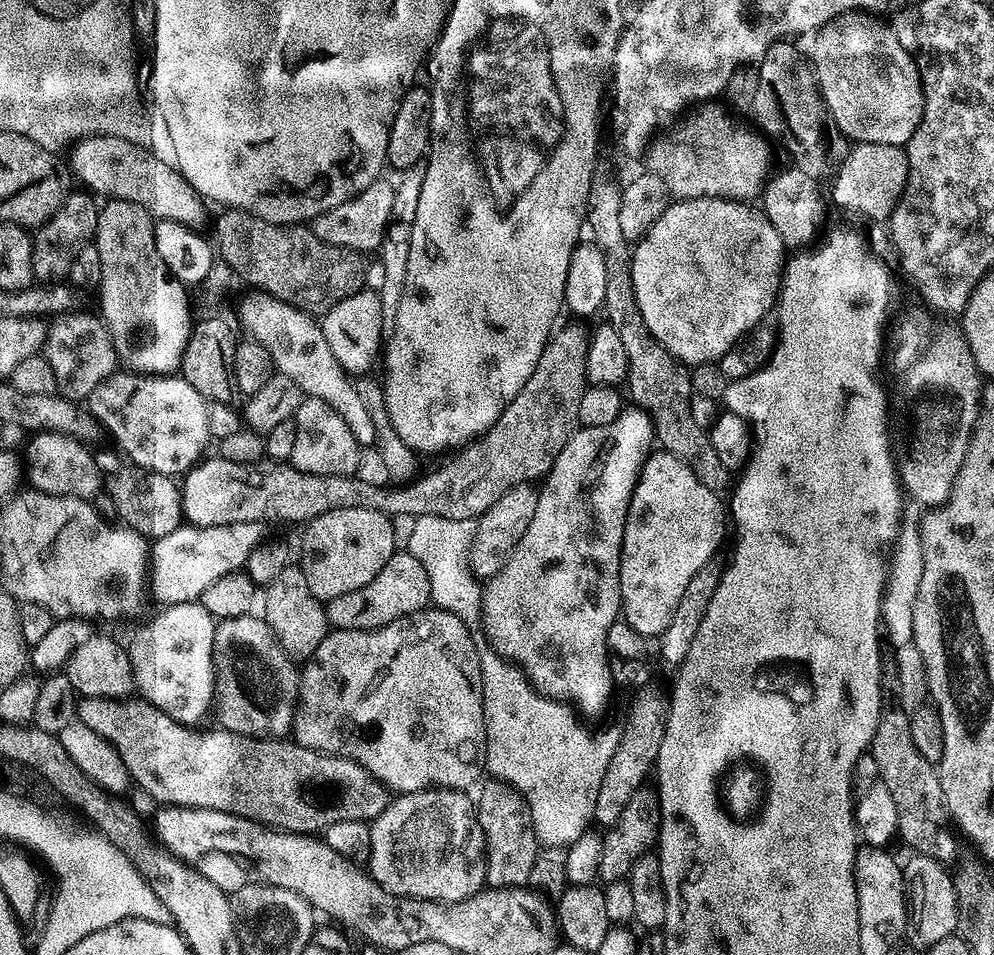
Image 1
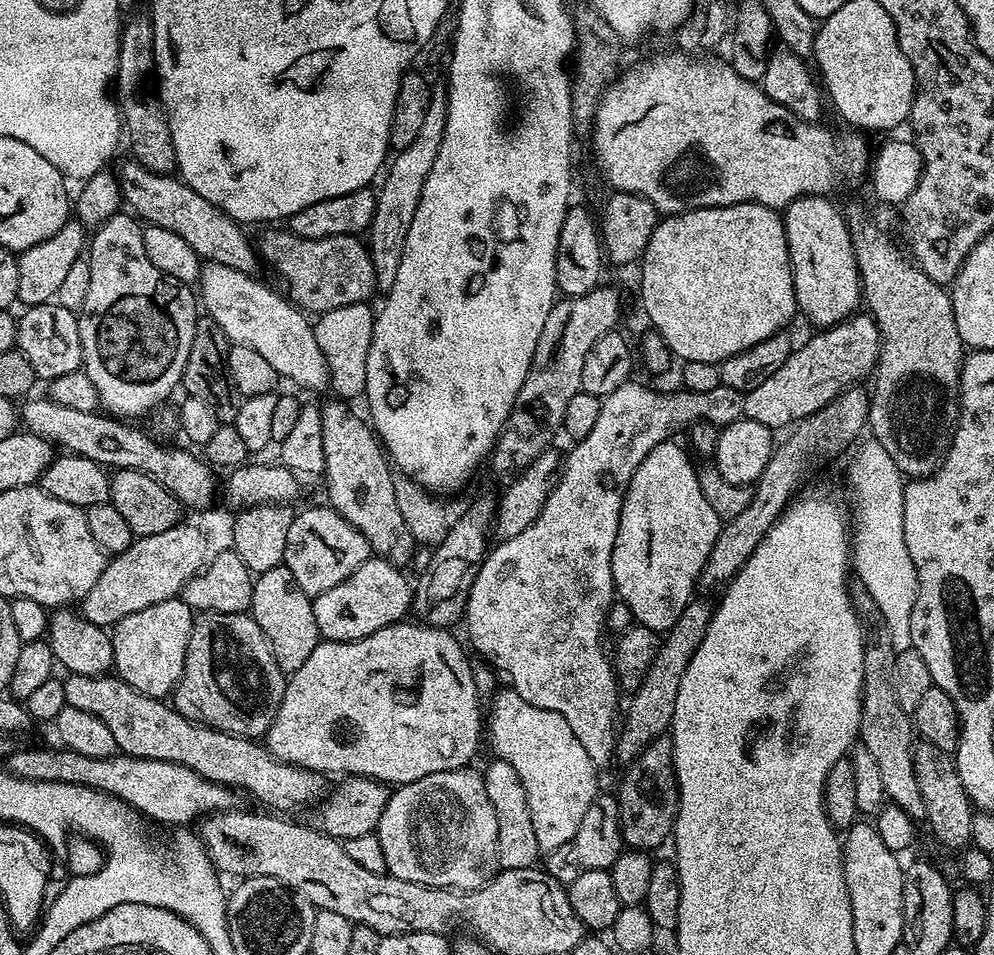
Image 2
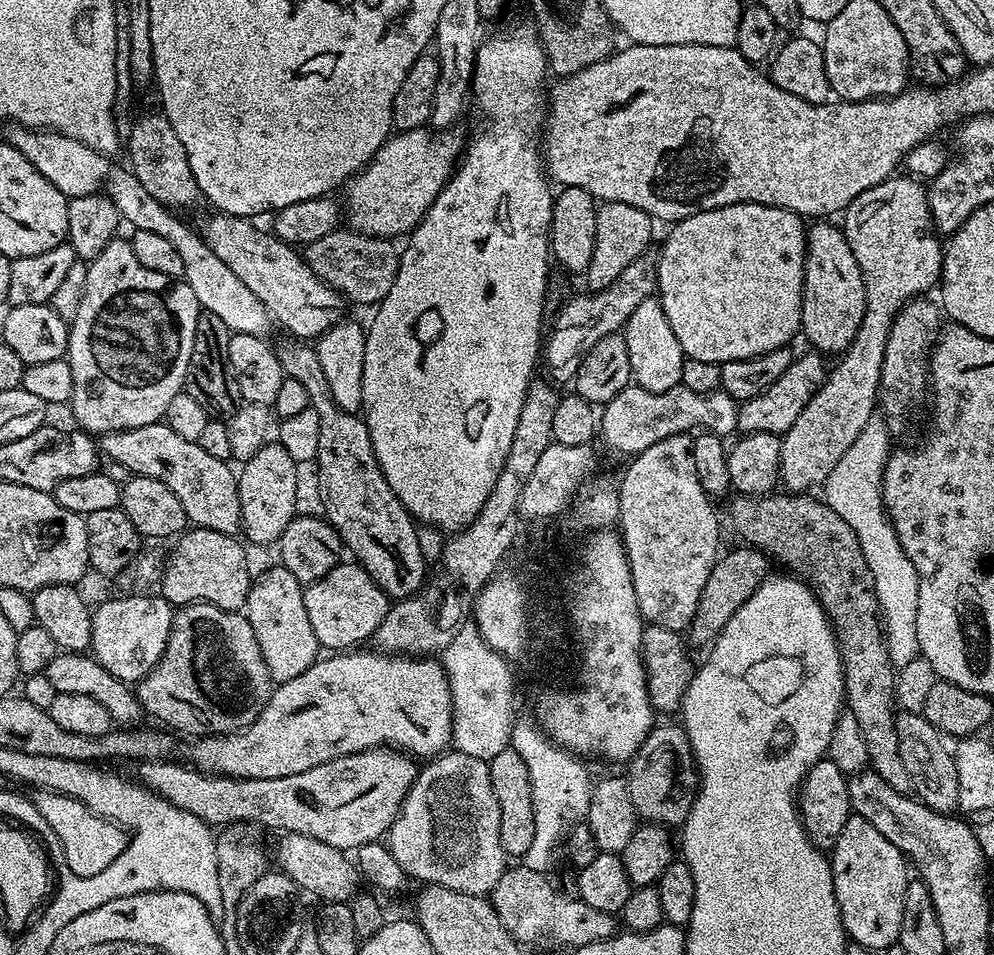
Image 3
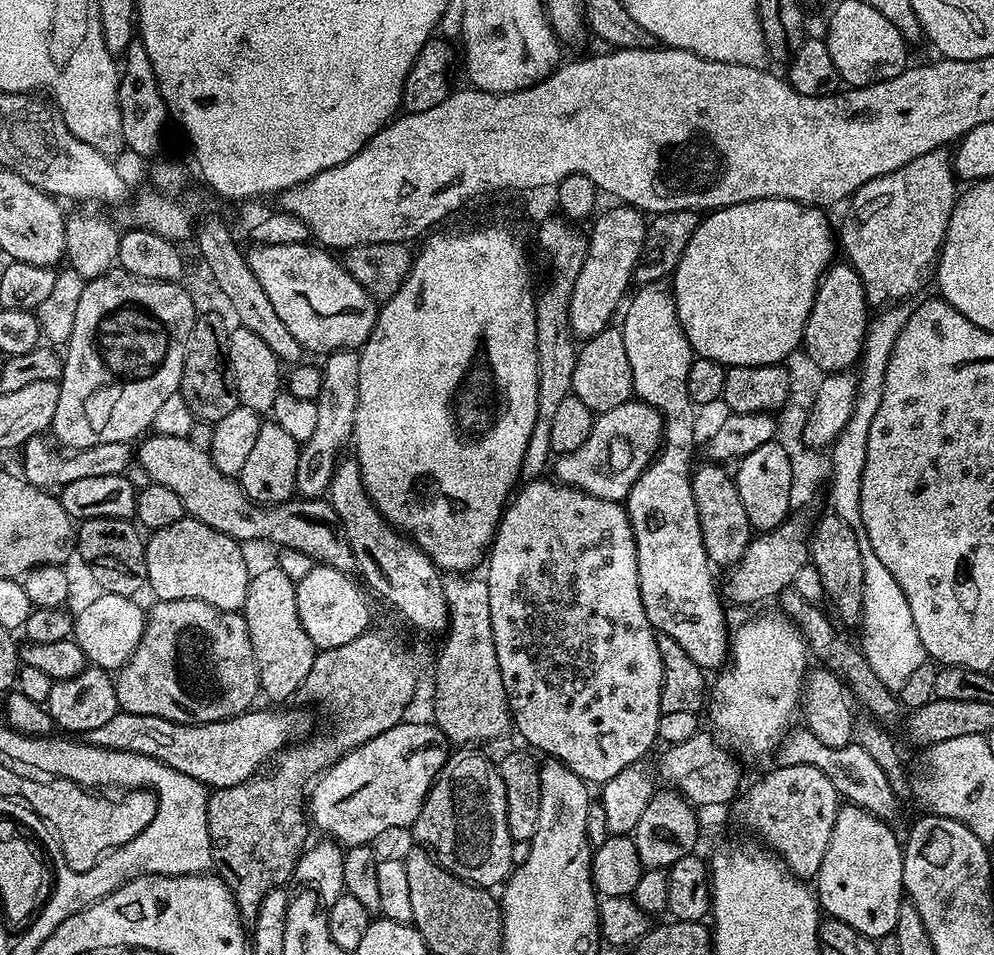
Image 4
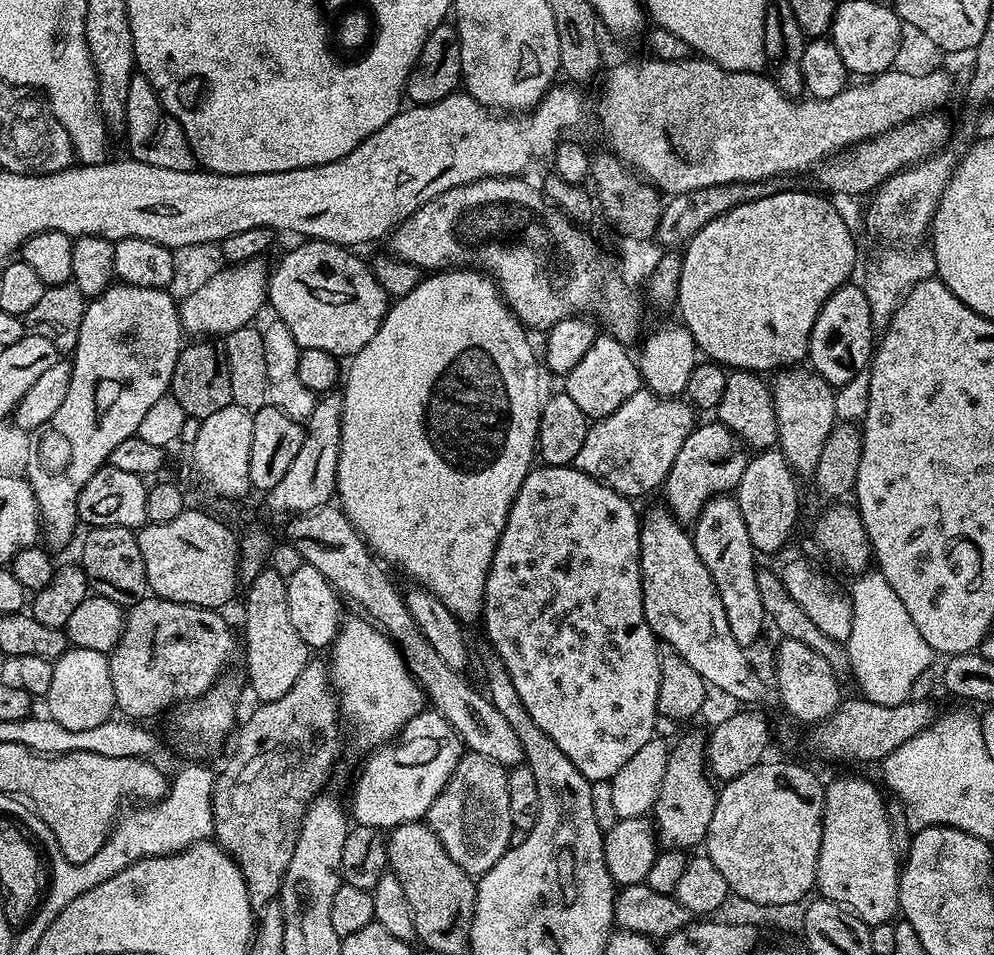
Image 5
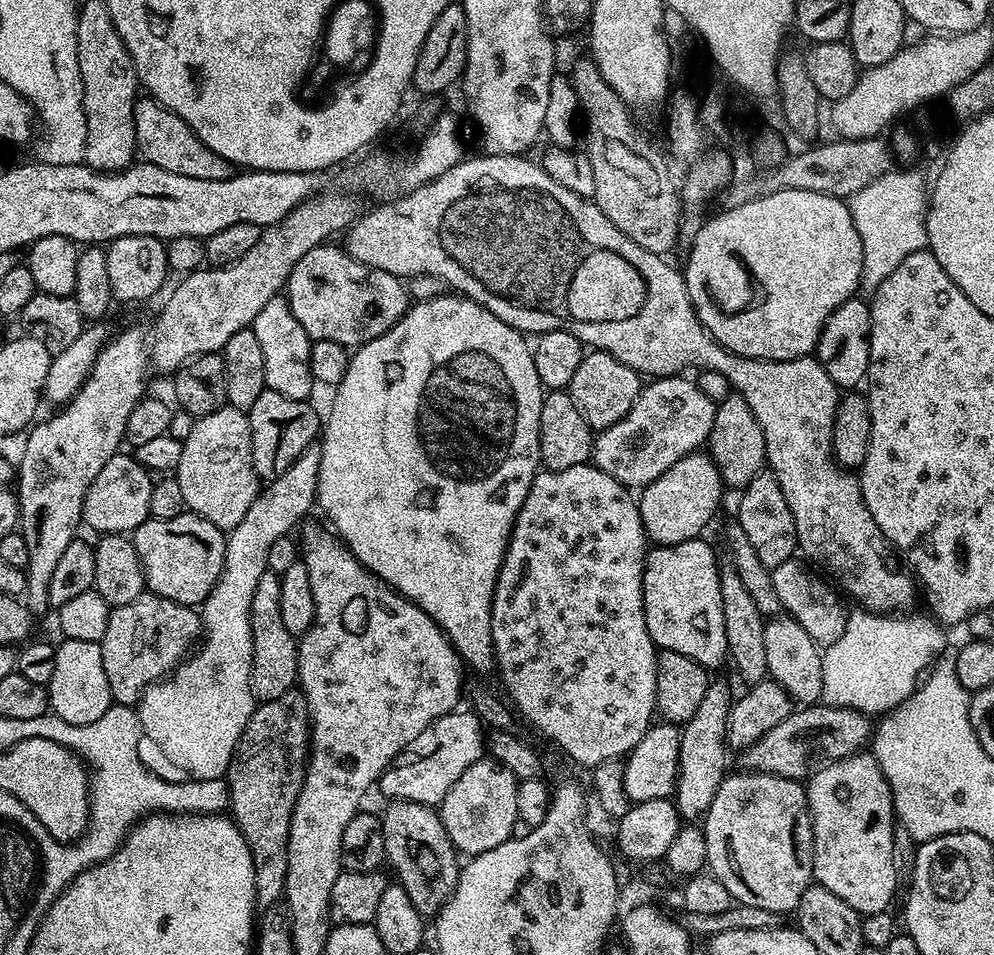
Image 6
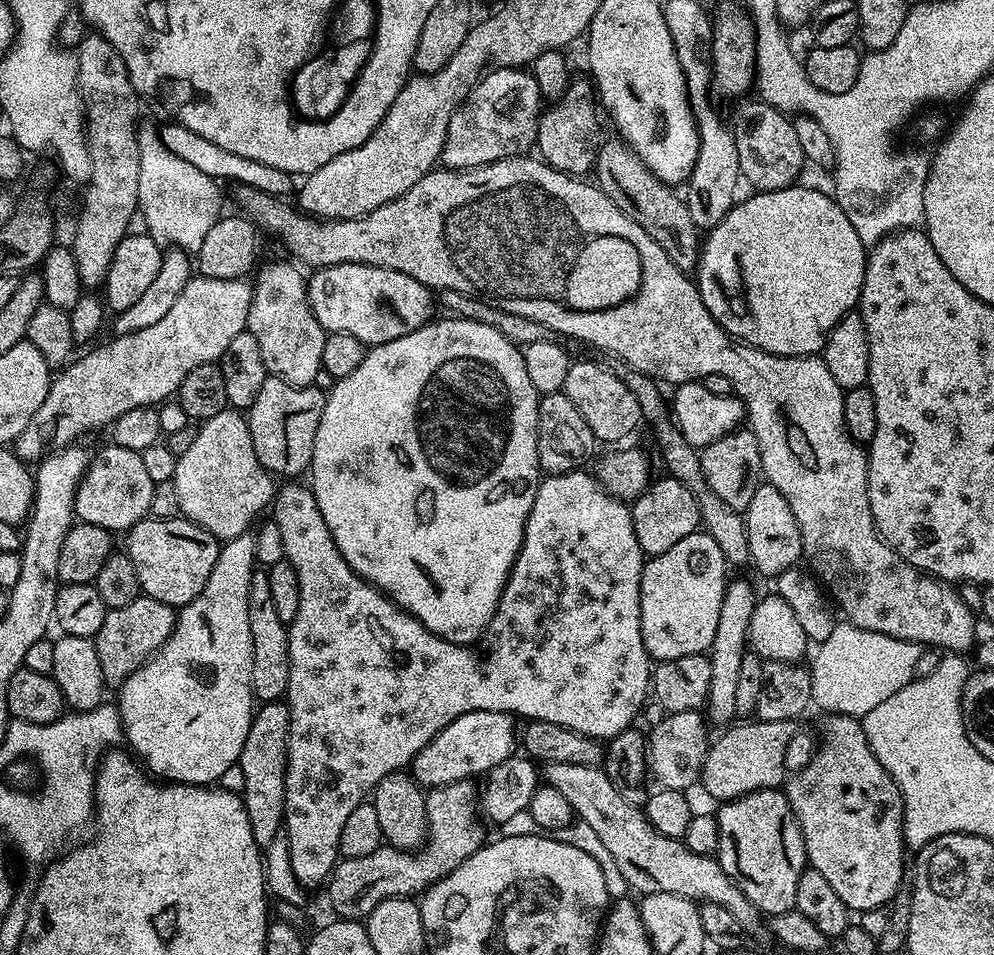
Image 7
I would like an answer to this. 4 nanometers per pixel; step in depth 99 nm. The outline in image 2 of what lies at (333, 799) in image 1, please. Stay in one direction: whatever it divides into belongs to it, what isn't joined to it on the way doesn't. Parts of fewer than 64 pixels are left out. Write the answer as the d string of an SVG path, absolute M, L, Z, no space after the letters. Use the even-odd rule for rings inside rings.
M68 674L63 682L67 707L86 710L86 714L102 718L123 755L181 764L210 782L225 784L241 793L249 792L258 803L265 804L260 806L280 814L292 814L288 812L307 804L317 805L330 791L329 777L325 773L282 762L263 743L247 736L231 736L229 732L219 732L205 724L194 724L163 699L134 690L134 686L115 675Z

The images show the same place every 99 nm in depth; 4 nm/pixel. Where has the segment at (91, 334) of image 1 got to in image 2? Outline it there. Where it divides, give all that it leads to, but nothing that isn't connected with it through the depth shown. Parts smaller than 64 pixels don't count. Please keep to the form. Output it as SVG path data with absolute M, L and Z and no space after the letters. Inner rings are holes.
M55 302L34 304L23 311L19 313L16 326L16 348L30 358L30 366L34 366L37 377L51 382L54 378L62 378L62 374L81 371L84 355L77 313Z

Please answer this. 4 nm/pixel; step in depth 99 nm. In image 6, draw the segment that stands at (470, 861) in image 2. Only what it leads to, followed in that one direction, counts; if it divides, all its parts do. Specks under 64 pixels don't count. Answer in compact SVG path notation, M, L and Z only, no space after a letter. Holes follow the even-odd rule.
M485 758L474 762L474 766L470 766L470 770L466 770L466 774L462 774L462 778L458 778L454 786L450 786L444 801L438 806L438 811L442 818L442 826L446 826L446 834L452 845L456 847L457 853L464 855L465 852L465 857L471 858L486 850L494 850L496 844L511 837L512 827L518 814L517 783L516 776L510 774L506 766L502 766L497 760Z

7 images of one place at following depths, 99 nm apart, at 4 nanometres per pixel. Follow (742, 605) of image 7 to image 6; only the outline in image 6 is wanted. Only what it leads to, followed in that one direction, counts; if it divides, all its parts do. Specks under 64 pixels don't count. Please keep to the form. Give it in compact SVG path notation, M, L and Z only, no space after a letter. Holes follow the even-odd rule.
M709 683L706 698L702 698L694 718L687 720L680 728L680 753L674 803L685 821L696 822L703 817L710 802L714 802L714 794L719 790L720 783L724 781L729 771L730 749L726 738L726 726L733 699L733 693L728 693L726 685Z

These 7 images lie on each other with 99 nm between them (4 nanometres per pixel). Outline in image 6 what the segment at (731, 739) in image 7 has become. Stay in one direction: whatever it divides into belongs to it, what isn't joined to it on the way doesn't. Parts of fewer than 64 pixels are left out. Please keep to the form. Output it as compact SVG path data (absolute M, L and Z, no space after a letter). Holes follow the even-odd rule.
M823 702L800 706L782 718L774 730L754 742L754 746L743 749L743 767L753 772L804 782L825 764L844 760L861 751L871 741L873 731L873 721L853 708L833 708Z

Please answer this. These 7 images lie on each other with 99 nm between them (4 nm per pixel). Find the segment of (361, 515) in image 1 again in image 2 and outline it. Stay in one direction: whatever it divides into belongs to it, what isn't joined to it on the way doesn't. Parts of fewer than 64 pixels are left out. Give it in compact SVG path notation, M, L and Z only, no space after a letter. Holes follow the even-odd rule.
M330 506L324 508L304 508L301 512L297 511L290 522L290 530L286 534L286 554L284 555L283 567L294 574L294 579L298 581L298 586L306 590L308 596L317 596L322 594L322 590L331 590L332 587L338 586L338 582L346 582L362 562L366 562L368 557L373 555L373 550L362 538L362 534L346 518L342 518Z

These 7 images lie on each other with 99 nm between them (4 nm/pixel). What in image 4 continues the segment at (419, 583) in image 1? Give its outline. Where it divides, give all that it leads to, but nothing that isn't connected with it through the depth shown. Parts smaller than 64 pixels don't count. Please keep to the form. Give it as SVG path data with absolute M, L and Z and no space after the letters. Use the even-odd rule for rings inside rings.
M313 563L310 574L296 581L296 597L298 598L298 618L302 622L302 630L310 637L310 642L318 650L346 646L346 642L354 642L364 632L369 631L372 612L368 609L368 600L360 593L358 585L352 581L353 577L342 570L334 570L334 566Z

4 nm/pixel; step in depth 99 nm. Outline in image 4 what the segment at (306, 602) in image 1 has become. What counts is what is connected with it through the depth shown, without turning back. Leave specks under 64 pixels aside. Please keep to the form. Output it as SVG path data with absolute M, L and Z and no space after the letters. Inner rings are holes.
M275 566L264 568L253 575L248 582L246 602L242 609L246 622L246 630L250 630L250 646L254 646L254 662L258 662L258 678L260 692L272 700L288 700L295 692L299 693L306 682L306 674L310 674L310 666L314 666L314 658L318 649L306 630L302 630L302 622L298 618L298 598L296 597L296 581L286 578L282 570Z

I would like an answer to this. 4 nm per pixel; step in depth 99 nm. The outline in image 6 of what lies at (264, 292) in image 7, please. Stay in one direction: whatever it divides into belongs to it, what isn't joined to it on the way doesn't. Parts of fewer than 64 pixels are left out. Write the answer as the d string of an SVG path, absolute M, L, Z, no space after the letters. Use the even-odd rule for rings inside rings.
M278 294L258 310L251 326L254 338L258 338L258 343L262 346L262 358L266 366L265 388L274 390L282 394L285 398L294 400L308 400L311 397L314 381L310 374L309 358L312 341L302 330L302 322L294 318L290 310L287 299Z

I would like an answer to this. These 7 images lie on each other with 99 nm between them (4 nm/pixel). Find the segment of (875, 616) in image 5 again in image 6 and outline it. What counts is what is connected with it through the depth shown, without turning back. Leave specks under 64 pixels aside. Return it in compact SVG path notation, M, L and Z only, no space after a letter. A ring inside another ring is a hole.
M852 610L848 613L842 638L822 652L822 700L833 708L853 708L869 718L879 717L896 708L916 689L914 681L919 670L935 665L945 655L944 632L935 619L912 614L885 614L867 610Z

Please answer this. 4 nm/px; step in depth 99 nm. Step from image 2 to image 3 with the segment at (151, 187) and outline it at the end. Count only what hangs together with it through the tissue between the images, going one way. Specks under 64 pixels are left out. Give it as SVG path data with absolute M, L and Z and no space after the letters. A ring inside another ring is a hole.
M212 214L212 217L205 222L204 228L202 227L202 235L210 250L222 262L226 262L226 265L230 266L230 269L238 276L239 281L254 294L259 302L262 302L262 306L266 308L271 319L277 325L280 323L288 331L287 335L289 337L301 342L315 341L323 332L330 330L334 325L345 319L345 298L328 284L324 284L322 278L310 268L305 257L293 245L282 242L271 231L263 232L256 224L259 223L253 222L246 216Z

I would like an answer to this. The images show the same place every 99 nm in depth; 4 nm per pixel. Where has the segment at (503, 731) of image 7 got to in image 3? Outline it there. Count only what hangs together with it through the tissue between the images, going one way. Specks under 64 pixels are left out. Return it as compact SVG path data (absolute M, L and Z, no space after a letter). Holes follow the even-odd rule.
M391 746L371 748L358 754L334 758L322 766L302 770L302 774L265 780L235 780L232 776L214 776L172 762L174 761L168 758L143 761L139 765L139 783L174 806L202 818L210 826L251 824L261 829L277 828L277 833L297 832L303 836L318 838L318 842L326 842L341 850L355 850L364 844L375 844L387 833L396 821L418 771L417 761L409 753Z

